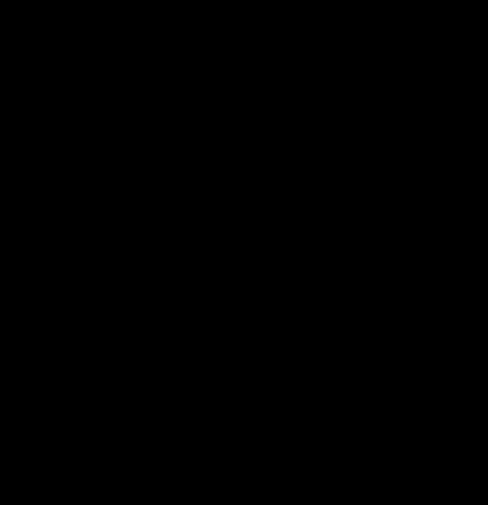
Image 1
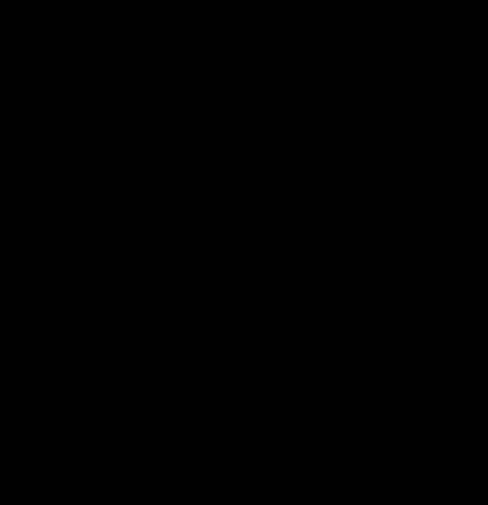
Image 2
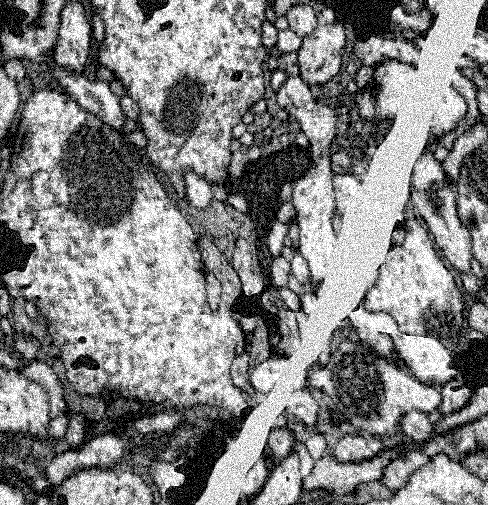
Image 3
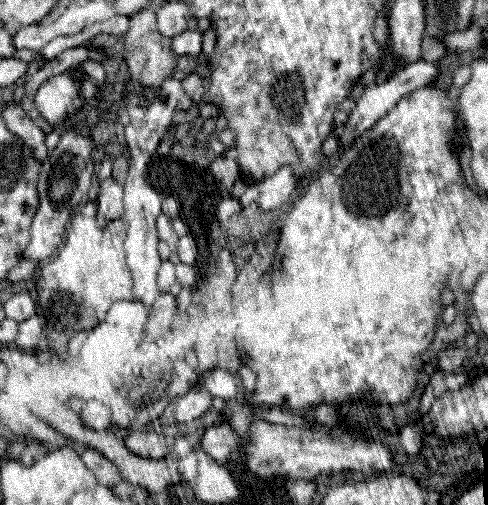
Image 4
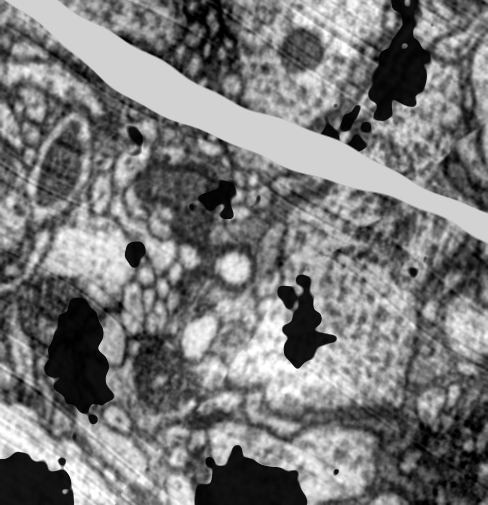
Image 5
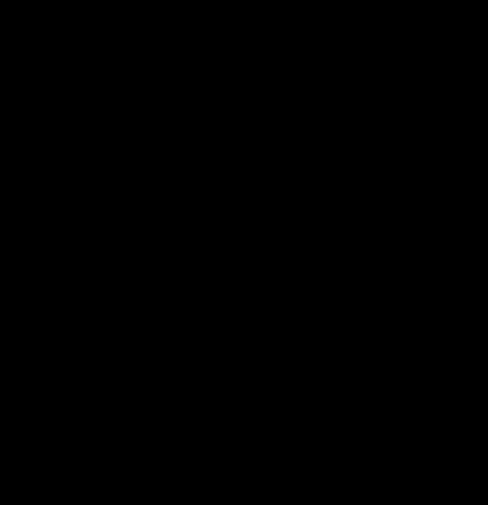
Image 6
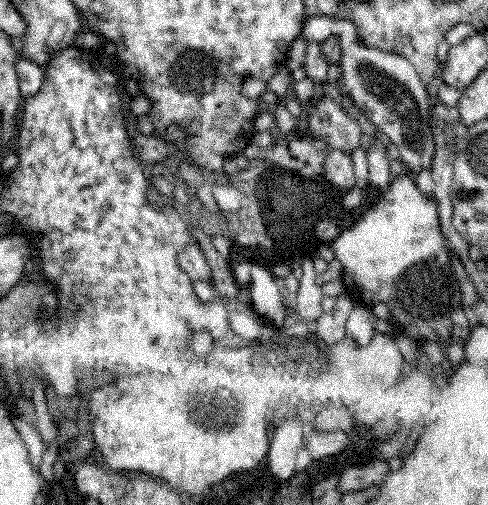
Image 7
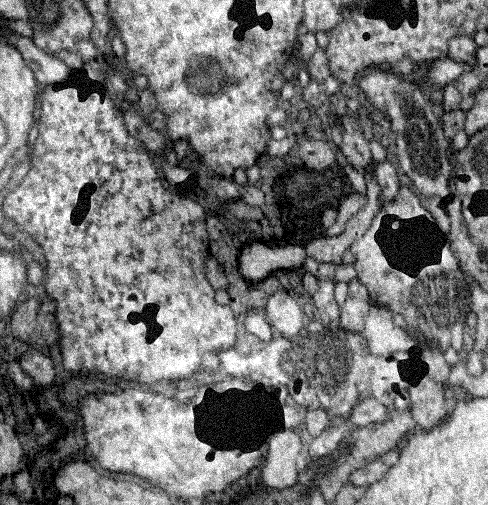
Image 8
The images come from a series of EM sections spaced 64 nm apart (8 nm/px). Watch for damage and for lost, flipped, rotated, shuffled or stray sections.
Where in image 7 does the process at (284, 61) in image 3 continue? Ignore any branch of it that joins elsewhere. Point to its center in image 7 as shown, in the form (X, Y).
(318, 67)

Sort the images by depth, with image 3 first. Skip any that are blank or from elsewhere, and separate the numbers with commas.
3, 4, 5, 8, 7

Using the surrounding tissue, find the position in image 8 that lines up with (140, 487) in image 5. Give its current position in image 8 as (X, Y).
(323, 454)

